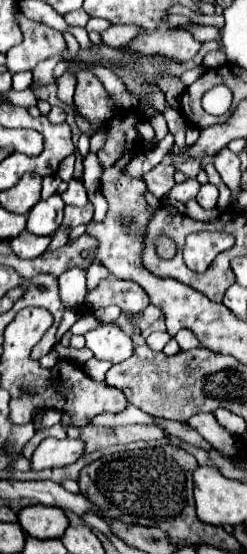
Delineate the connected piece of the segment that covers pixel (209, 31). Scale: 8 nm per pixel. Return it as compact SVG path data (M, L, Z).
M196 24L196 26L188 26L186 28L188 32L192 32L192 36L194 38L198 38L200 42L206 42L206 40L216 40L218 38L218 28L214 28L214 26L200 26L200 24Z

